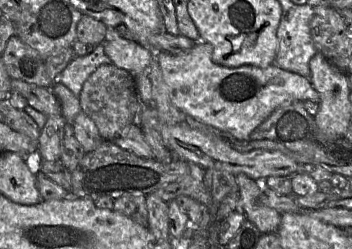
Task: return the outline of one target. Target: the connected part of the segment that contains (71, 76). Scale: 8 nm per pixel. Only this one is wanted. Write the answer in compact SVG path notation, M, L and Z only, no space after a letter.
M103 43L99 44L90 54L74 57L55 82L63 84L78 98L87 78L99 66L110 63L112 62L104 52Z

